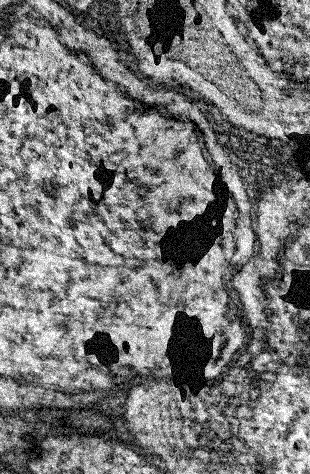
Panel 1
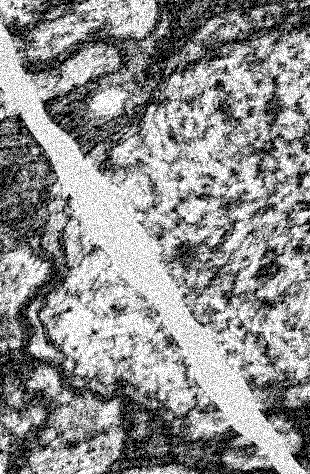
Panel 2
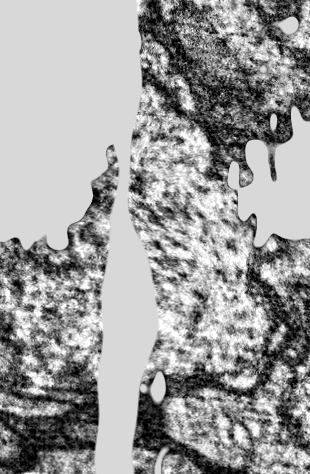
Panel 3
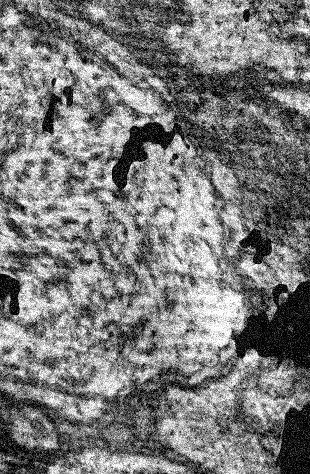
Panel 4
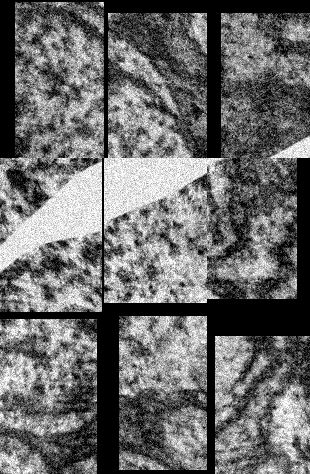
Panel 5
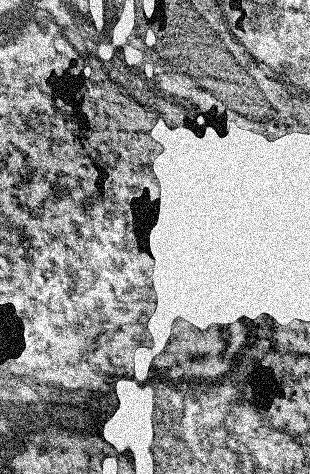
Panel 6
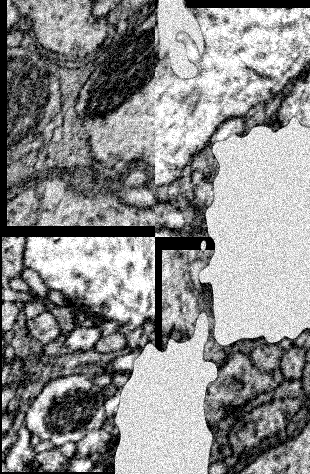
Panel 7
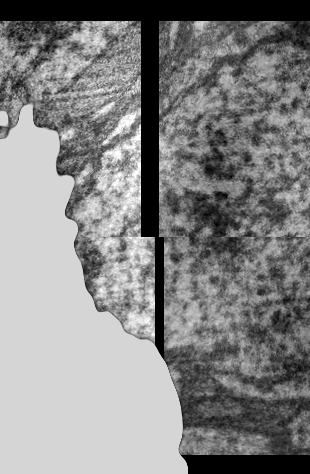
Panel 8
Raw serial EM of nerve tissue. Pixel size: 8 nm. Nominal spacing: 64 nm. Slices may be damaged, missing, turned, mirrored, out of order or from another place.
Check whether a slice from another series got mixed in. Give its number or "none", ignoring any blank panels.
7

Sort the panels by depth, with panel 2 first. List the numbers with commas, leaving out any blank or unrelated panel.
2, 4, 5, 3, 8, 1, 6

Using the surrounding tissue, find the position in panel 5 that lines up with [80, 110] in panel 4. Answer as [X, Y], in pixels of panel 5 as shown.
[86, 94]

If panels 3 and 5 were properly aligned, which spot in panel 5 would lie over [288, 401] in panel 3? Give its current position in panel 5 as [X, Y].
[265, 429]

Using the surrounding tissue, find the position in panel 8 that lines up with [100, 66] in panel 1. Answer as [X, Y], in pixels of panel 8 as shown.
[200, 76]

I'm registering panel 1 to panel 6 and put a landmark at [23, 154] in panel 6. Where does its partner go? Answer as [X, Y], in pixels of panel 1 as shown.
[21, 157]

